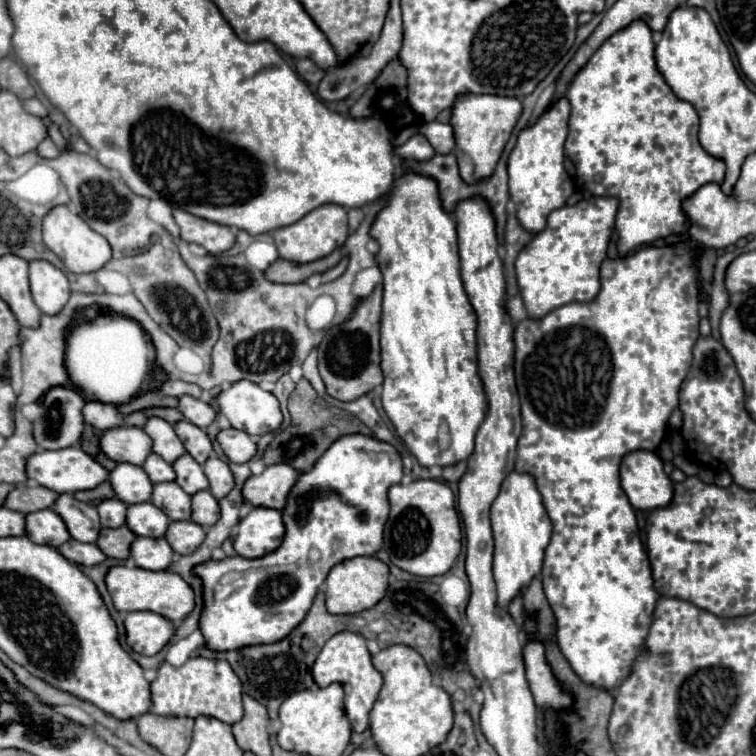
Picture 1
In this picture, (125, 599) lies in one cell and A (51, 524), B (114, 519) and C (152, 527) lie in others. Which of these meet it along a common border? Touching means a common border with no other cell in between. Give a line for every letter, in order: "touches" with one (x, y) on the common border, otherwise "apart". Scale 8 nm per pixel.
A: apart
B: apart
C: apart

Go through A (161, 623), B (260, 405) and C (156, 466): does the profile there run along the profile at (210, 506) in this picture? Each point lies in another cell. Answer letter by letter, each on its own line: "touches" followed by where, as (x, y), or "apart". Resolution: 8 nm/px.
A: apart
B: apart
C: apart

